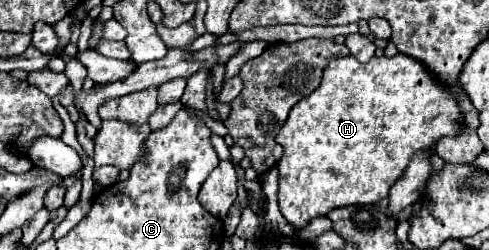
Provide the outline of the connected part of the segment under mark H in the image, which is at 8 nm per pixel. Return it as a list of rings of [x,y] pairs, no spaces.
[[[397,54],[393,58],[387,56],[373,56],[367,64],[357,62],[353,56],[345,56],[345,58],[335,58],[329,62],[329,66],[325,68],[325,78],[321,82],[321,86],[309,94],[309,98],[303,98],[301,102],[297,102],[297,106],[293,106],[293,110],[289,112],[289,118],[285,122],[285,126],[281,128],[281,132],[277,134],[277,142],[283,146],[283,156],[277,162],[277,170],[279,170],[279,192],[277,192],[277,200],[279,200],[279,210],[285,216],[285,220],[301,230],[305,228],[313,218],[319,216],[327,216],[331,210],[341,208],[341,206],[355,206],[355,204],[377,204],[379,200],[383,200],[389,194],[389,188],[393,186],[393,182],[397,182],[397,178],[403,174],[405,164],[409,164],[409,158],[423,148],[431,148],[433,144],[437,144],[443,136],[449,134],[457,134],[457,130],[461,130],[461,122],[463,122],[463,114],[459,112],[459,106],[455,102],[455,90],[449,90],[445,86],[439,86],[439,82],[425,72],[425,66],[421,66],[417,60],[405,56],[405,54]]]

